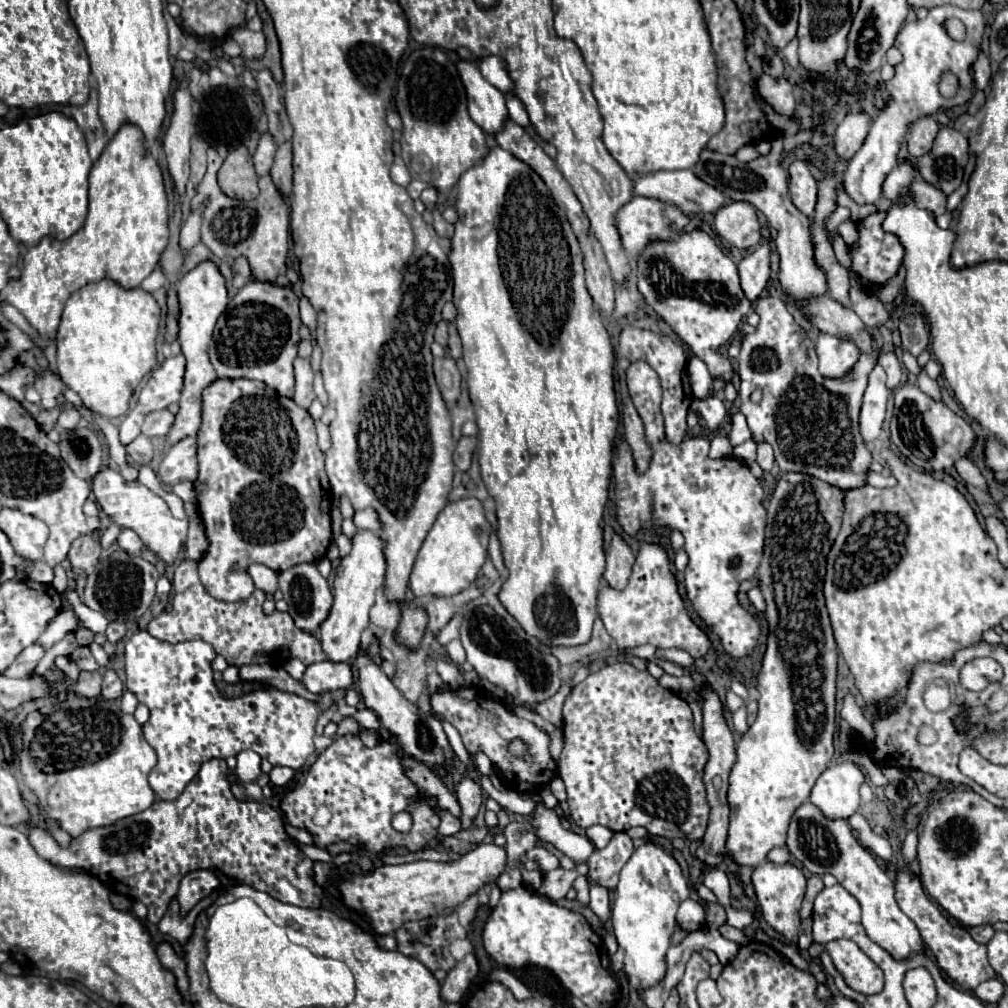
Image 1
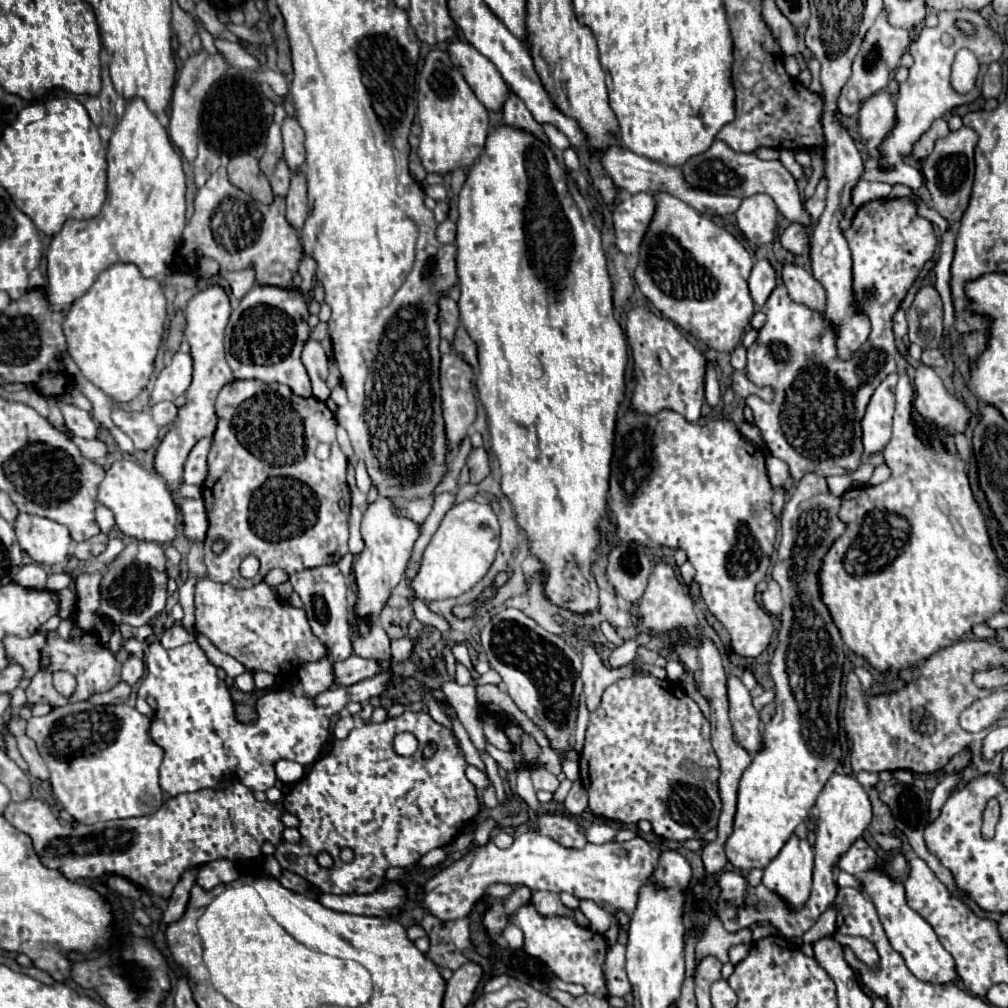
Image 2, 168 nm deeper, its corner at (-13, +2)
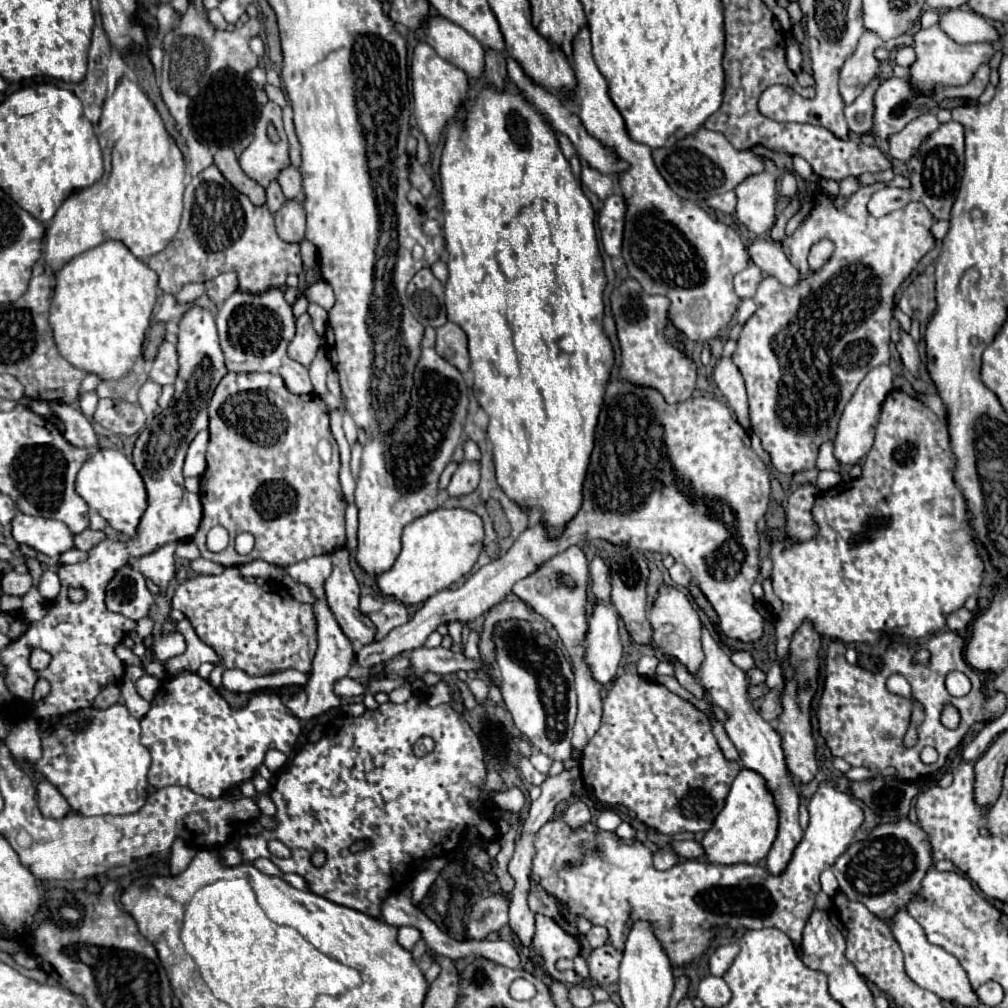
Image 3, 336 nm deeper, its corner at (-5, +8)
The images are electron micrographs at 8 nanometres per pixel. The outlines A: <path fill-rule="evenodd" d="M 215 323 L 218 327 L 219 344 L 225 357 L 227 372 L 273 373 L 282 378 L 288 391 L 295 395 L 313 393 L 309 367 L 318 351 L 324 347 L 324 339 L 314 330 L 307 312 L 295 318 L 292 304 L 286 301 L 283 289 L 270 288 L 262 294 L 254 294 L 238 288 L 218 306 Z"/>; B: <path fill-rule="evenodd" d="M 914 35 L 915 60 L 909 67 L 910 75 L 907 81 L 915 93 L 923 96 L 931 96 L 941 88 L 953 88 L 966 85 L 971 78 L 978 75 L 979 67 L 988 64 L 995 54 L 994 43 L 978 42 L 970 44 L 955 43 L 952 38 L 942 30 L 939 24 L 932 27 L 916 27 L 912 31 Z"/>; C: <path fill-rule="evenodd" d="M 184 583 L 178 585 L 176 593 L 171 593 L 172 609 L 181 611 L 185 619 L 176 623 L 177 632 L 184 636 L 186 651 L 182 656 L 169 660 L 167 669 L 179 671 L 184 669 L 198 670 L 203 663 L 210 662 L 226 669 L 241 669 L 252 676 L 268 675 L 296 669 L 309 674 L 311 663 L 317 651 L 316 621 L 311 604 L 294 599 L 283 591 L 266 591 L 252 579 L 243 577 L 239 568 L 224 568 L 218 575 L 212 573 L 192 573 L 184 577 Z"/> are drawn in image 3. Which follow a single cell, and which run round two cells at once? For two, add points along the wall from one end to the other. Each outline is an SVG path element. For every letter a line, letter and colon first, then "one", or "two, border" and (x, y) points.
A: two, border (295, 318), (294, 336), (287, 345), (286, 351), (292, 358), (308, 368)
B: one
C: two, border (186, 618), (192, 623), (195, 632), (221, 658), (223, 665)

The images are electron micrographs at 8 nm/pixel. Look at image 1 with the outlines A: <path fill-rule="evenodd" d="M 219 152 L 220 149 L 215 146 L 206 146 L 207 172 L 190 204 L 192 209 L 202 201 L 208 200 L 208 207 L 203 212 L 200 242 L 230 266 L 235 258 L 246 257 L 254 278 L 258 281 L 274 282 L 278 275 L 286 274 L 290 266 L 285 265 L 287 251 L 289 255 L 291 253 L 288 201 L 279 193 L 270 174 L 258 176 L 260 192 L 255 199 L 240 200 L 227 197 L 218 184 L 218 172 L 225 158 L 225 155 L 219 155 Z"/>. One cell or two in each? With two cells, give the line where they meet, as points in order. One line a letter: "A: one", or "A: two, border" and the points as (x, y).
A: one

